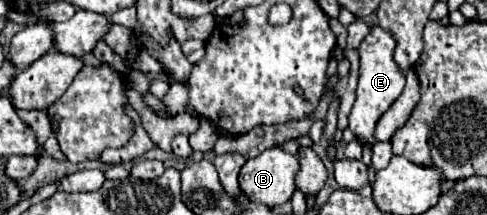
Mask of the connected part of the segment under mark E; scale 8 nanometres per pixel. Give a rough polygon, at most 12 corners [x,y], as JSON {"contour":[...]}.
{"contour":[[376,26],[362,40],[350,132],[374,146],[380,116],[404,90],[394,38]]}

